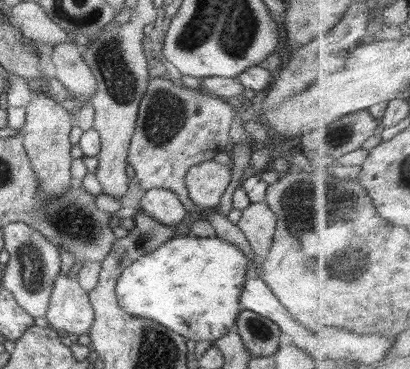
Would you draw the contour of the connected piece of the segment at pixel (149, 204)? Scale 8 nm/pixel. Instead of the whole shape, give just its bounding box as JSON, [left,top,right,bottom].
[137,188,188,227]

